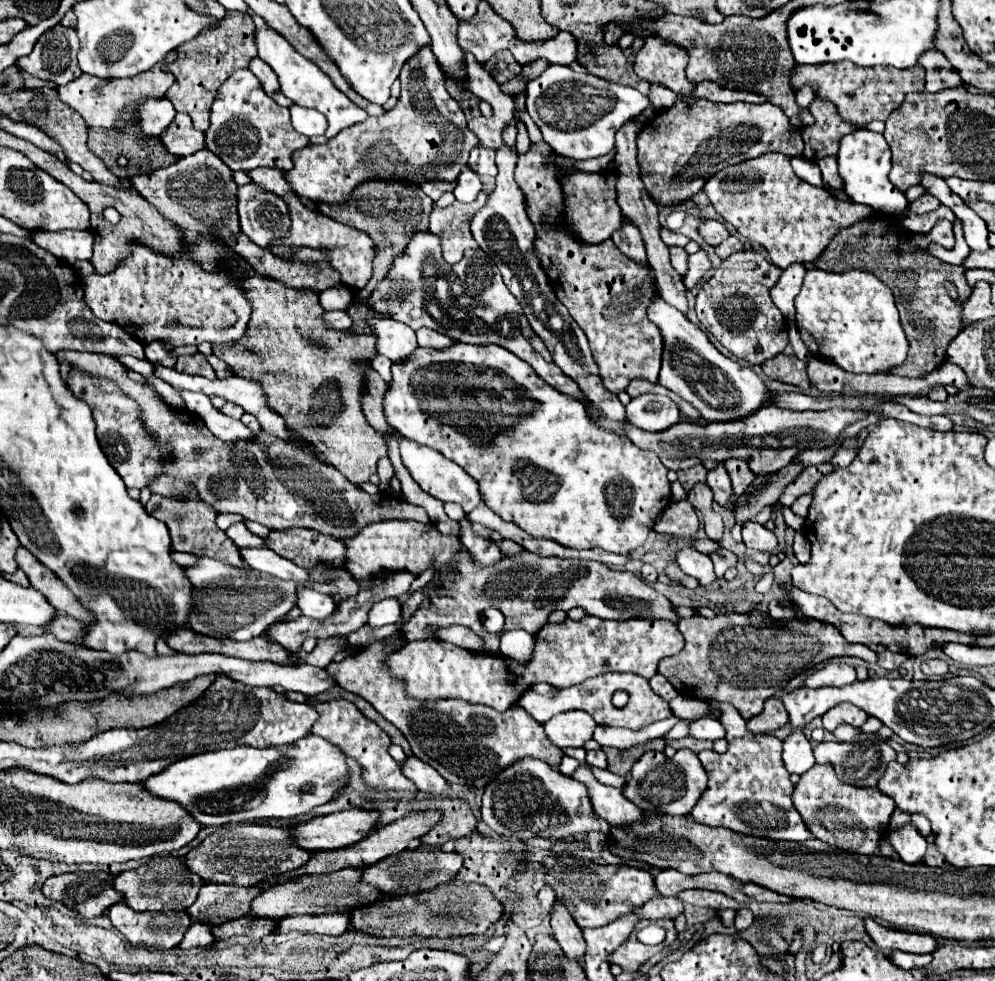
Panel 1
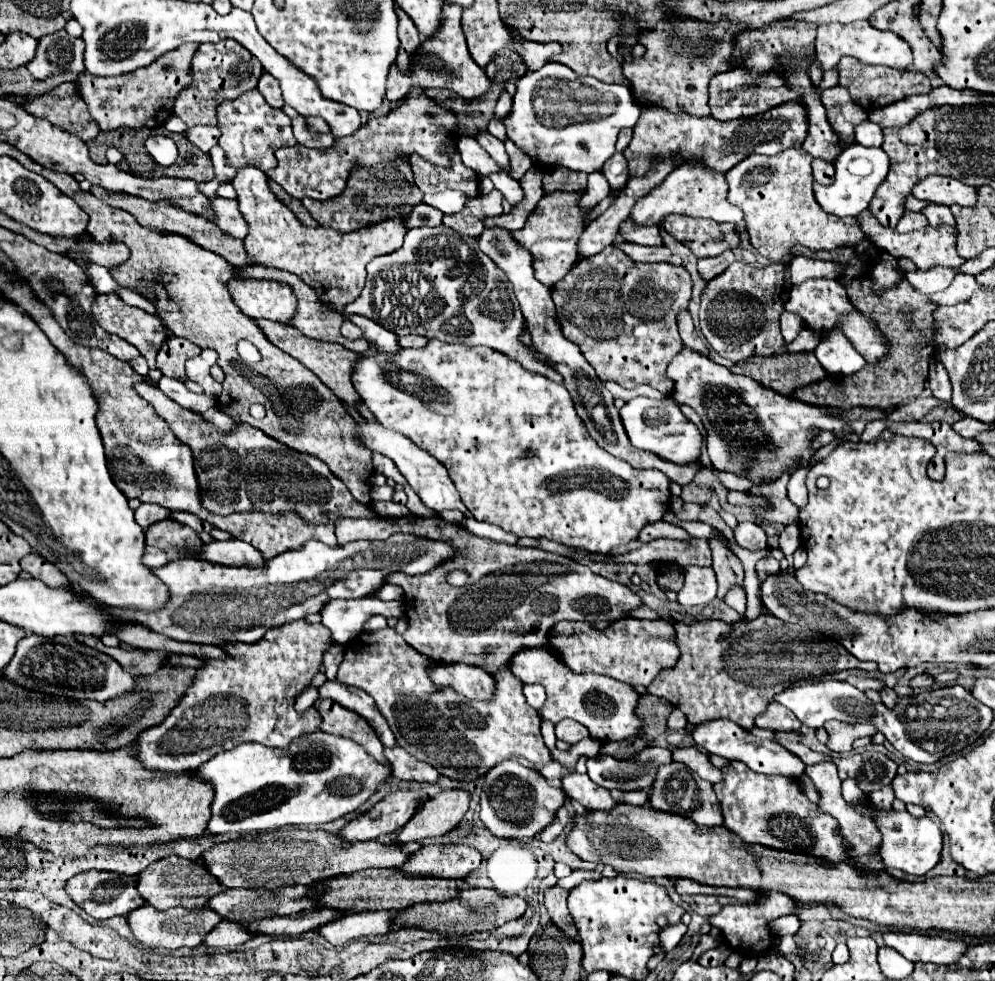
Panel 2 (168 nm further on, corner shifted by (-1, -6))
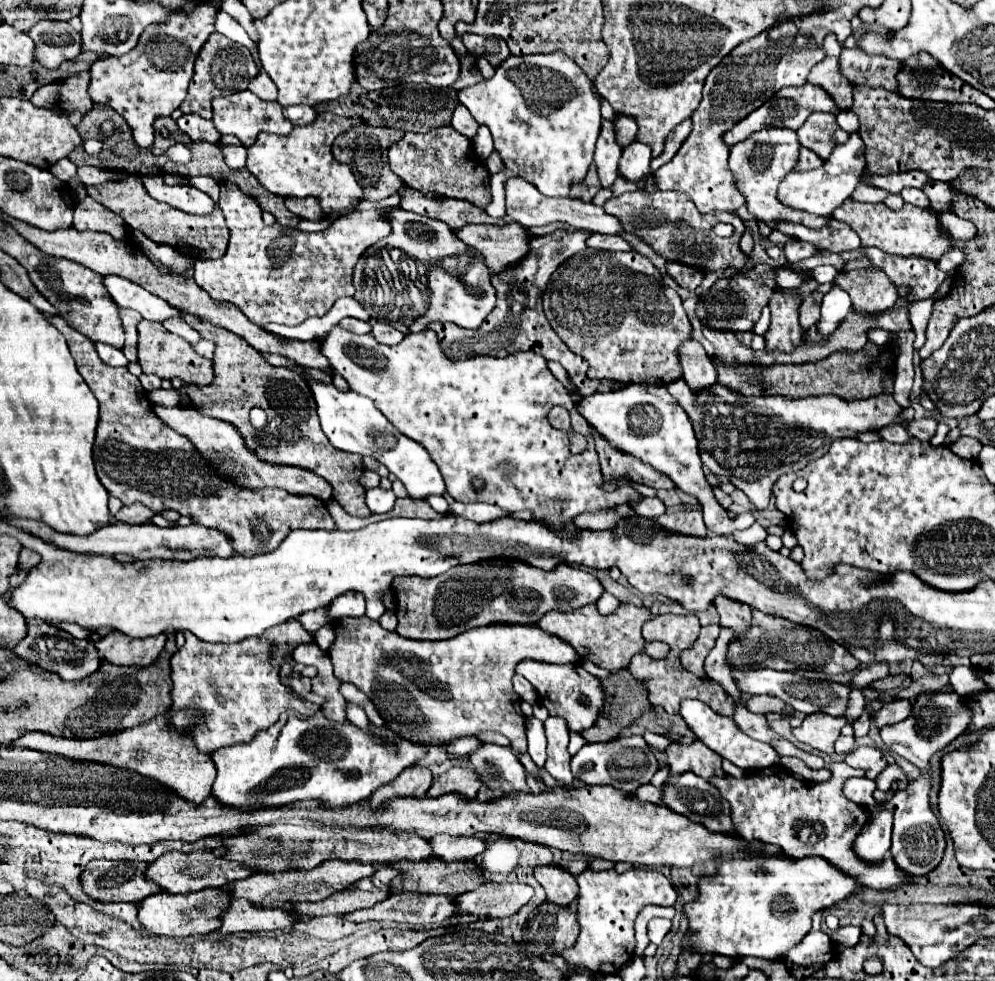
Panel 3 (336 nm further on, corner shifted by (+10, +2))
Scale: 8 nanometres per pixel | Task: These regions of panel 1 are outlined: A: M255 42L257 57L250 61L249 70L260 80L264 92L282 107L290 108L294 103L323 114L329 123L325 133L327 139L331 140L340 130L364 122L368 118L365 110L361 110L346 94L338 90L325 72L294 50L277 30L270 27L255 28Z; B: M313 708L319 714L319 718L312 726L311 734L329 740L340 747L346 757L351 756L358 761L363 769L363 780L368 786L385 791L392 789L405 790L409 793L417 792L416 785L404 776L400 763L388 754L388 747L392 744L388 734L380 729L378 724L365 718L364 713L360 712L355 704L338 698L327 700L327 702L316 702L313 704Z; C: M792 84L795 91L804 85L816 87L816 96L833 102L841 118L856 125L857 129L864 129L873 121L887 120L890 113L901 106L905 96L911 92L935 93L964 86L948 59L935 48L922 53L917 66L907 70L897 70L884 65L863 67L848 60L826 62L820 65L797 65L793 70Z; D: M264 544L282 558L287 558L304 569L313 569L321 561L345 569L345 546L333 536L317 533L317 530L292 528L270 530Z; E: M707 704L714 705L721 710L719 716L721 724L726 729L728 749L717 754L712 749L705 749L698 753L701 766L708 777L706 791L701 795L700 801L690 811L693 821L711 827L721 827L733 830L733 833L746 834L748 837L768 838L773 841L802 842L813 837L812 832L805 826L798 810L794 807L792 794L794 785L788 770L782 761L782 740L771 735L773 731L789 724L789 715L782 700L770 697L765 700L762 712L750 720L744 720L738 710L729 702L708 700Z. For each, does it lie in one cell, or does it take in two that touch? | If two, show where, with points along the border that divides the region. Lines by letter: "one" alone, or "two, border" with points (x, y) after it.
A: two, border (257, 57), (273, 71), (279, 83), (279, 89), (292, 103)
B: one
C: two, border (917, 64), (924, 70), (925, 90)
D: one
E: two, border (747, 721), (746, 726), (752, 732), (770, 733)

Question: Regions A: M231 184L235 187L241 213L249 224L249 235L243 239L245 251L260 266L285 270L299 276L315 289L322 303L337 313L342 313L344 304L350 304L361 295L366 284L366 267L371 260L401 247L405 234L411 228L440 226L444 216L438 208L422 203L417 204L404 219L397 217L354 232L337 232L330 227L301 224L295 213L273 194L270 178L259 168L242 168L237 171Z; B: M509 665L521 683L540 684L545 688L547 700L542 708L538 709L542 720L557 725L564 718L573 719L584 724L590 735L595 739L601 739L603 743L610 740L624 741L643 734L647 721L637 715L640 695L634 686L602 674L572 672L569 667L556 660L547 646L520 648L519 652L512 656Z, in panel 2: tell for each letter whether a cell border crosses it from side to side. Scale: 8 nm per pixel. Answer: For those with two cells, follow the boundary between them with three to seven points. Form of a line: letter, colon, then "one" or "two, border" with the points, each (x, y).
A: one
B: one

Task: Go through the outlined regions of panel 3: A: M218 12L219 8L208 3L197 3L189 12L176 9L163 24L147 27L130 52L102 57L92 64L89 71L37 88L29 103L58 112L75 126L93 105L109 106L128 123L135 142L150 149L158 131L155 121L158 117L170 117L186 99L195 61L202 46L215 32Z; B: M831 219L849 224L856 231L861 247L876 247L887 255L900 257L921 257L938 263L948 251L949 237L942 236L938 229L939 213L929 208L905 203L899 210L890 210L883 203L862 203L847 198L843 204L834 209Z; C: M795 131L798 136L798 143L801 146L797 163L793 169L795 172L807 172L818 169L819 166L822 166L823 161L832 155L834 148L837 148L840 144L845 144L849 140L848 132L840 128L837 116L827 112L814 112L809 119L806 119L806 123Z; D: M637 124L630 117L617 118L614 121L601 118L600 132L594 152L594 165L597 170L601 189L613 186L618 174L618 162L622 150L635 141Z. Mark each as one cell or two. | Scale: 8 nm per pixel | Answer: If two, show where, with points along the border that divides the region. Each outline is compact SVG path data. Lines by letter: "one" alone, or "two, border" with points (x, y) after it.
A: two, border (89, 71), (88, 92), (93, 104)
B: one
C: two, border (801, 147), (811, 149), (822, 161)
D: two, border (614, 121), (615, 139), (623, 148)

